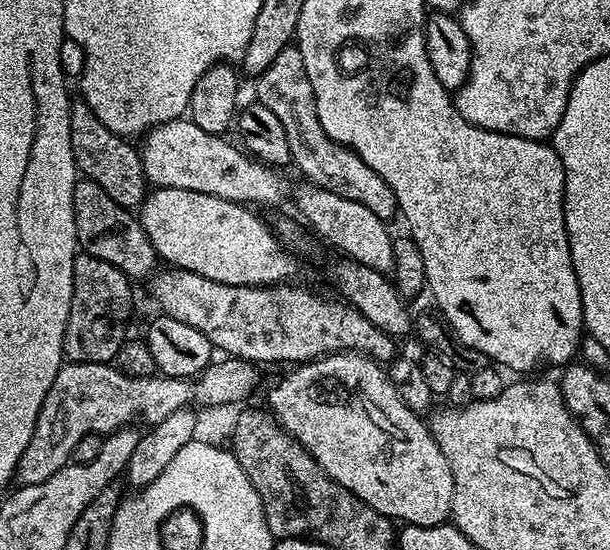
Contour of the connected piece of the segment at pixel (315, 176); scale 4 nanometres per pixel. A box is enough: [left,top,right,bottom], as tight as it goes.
[255,45,397,220]

